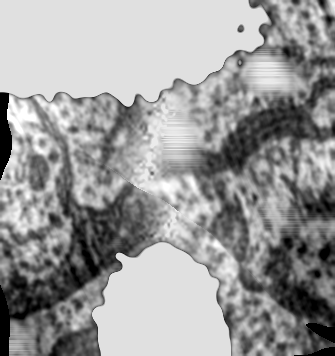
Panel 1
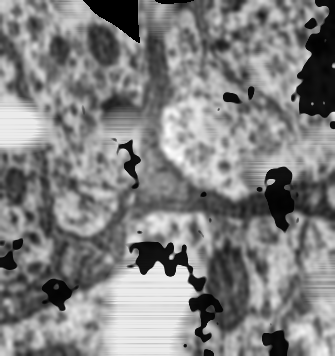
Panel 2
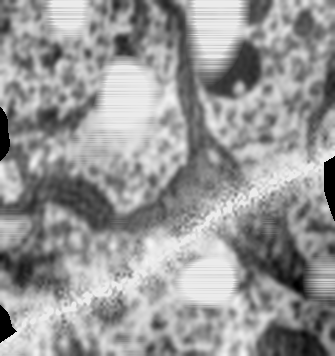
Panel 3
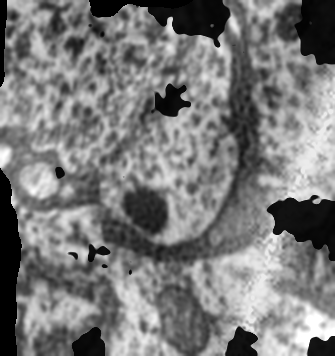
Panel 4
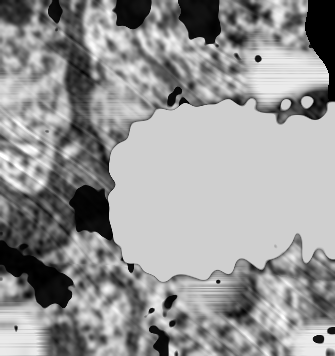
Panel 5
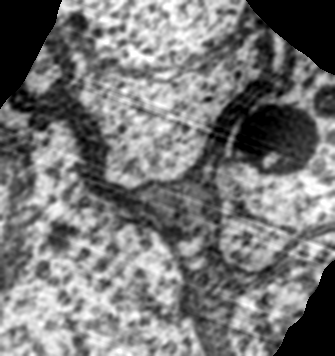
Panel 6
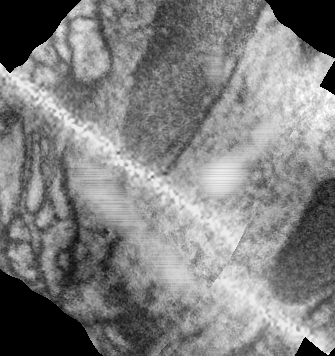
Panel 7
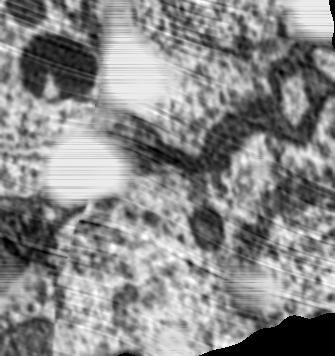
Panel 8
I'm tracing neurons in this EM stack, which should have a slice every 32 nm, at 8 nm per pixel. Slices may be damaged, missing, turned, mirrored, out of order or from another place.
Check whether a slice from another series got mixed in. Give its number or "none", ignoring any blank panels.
7

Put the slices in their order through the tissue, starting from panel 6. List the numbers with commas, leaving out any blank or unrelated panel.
6, 8, 3, 1, 2, 4, 5

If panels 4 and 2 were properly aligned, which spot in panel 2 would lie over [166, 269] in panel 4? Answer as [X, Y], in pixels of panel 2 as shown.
[235, 228]

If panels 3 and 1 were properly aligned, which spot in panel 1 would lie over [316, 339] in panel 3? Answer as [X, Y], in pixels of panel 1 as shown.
[58, 338]

